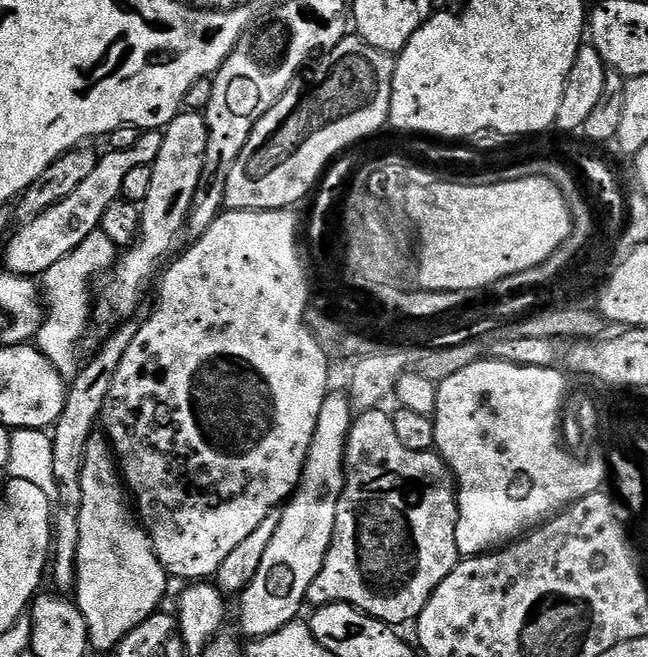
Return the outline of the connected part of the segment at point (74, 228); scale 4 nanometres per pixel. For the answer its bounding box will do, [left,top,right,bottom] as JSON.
[3,130,163,277]

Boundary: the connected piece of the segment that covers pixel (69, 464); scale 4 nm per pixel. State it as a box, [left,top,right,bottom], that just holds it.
[50,319,140,594]

